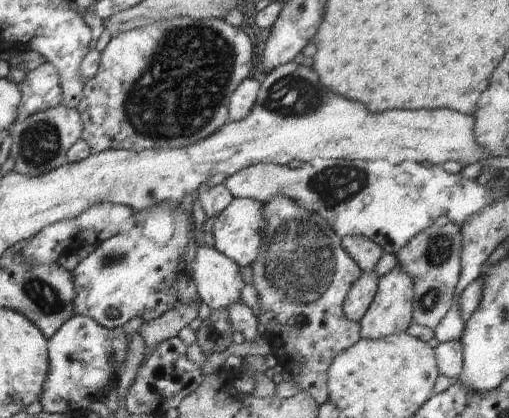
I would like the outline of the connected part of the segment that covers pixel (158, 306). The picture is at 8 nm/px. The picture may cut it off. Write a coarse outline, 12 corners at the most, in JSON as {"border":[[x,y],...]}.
{"border":[[182,204],[134,213],[70,271],[74,315],[151,321],[179,303]]}

